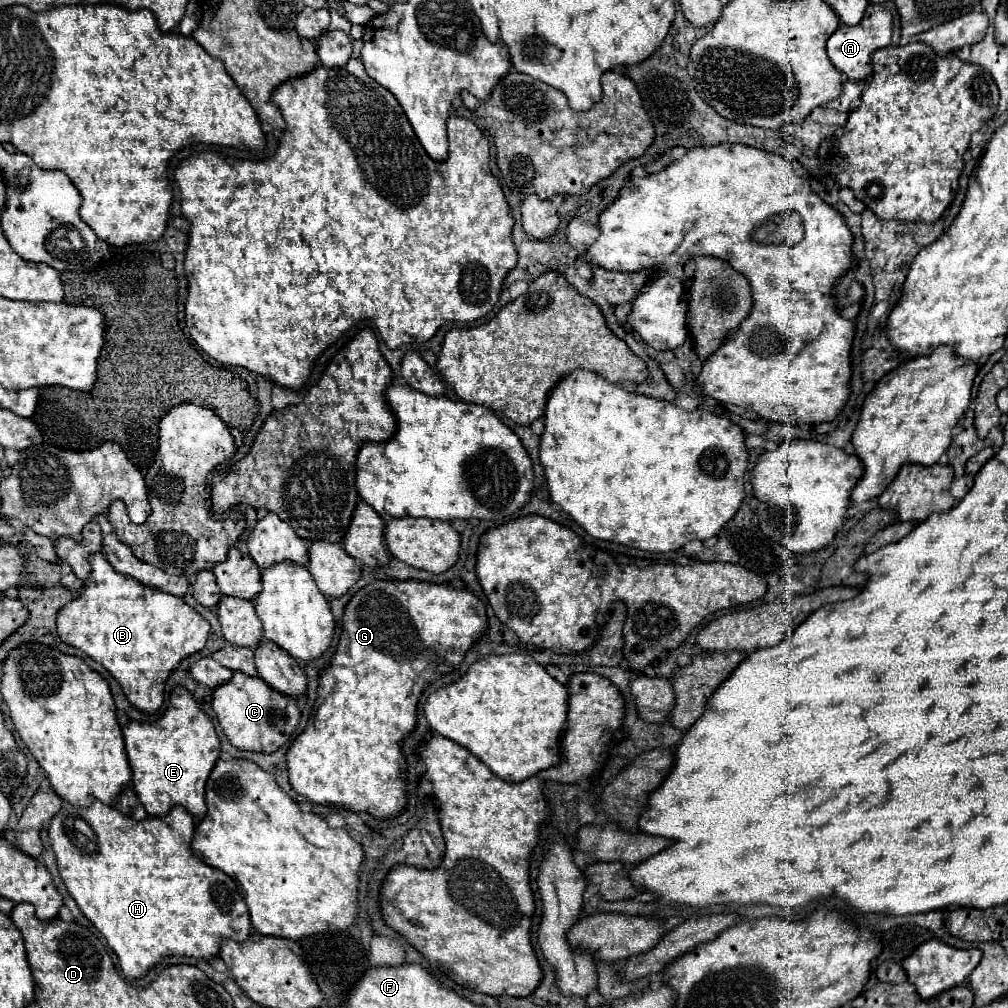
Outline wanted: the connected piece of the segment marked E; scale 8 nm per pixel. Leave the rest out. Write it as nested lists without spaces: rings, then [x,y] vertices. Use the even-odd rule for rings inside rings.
[[[175,687],[171,691],[167,711],[163,713],[161,719],[157,719],[153,723],[133,723],[131,721],[127,727],[123,727],[123,735],[125,735],[125,749],[127,749],[129,765],[133,771],[133,789],[139,795],[141,803],[145,805],[147,813],[151,817],[161,817],[161,815],[165,817],[175,805],[183,805],[193,817],[197,815],[197,819],[203,819],[207,813],[205,785],[207,785],[209,773],[213,771],[215,763],[221,757],[221,741],[215,733],[213,721],[209,719],[207,713],[203,713],[197,707],[197,703],[189,695],[189,691],[183,687]]]

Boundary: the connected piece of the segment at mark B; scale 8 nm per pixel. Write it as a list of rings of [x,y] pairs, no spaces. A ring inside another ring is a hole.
[[[103,553],[91,555],[91,567],[93,571],[89,577],[89,585],[83,587],[81,597],[63,607],[63,611],[59,611],[57,635],[67,645],[81,649],[93,661],[101,663],[117,679],[133,707],[143,713],[155,713],[163,703],[163,689],[169,675],[179,667],[185,657],[205,649],[211,625],[183,599],[167,595],[163,591],[151,591],[151,587],[139,587],[139,583],[131,583],[131,579],[115,575]]]

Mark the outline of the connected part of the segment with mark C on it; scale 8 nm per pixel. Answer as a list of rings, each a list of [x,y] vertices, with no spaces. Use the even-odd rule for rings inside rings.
[[[239,671],[233,673],[229,683],[219,685],[219,689],[213,691],[213,711],[233,747],[257,753],[275,753],[283,747],[301,719],[295,699],[287,699],[277,691],[271,691],[263,679],[249,679]]]

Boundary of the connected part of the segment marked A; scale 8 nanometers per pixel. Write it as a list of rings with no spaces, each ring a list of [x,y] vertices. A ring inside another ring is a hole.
[[[891,1],[885,3],[885,9],[883,5],[869,5],[865,11],[865,17],[855,27],[839,25],[839,29],[827,41],[827,53],[831,63],[841,73],[845,73],[849,81],[861,81],[861,79],[867,79],[869,73],[873,71],[871,67],[873,51],[889,47],[889,45],[899,45],[899,13],[895,3]]]

